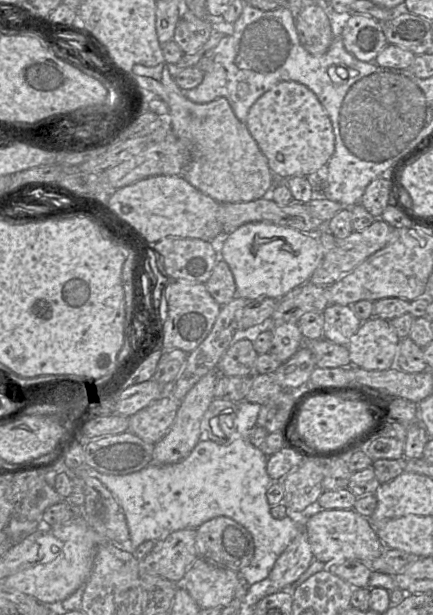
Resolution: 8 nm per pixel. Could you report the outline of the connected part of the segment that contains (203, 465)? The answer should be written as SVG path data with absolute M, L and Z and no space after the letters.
M241 401L237 404L232 434L226 443L219 444L209 439L200 439L185 459L174 464L151 463L139 471L126 475L103 474L84 462L80 465L88 476L96 478L110 490L121 506L130 534L129 544L122 547L133 554L134 550L144 541L156 542L178 530L196 530L212 518L226 516L244 526L254 541L253 558L247 567L238 572L239 575L242 575L249 585L268 577L277 558L298 535L301 527L288 516L275 519L270 514L271 506L267 501L266 492L273 481L266 471L268 457L249 441L249 431L256 426L260 408L260 404Z

